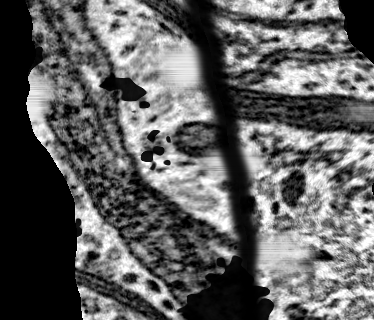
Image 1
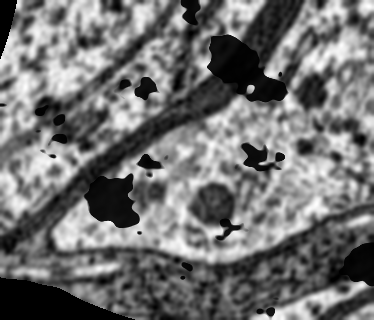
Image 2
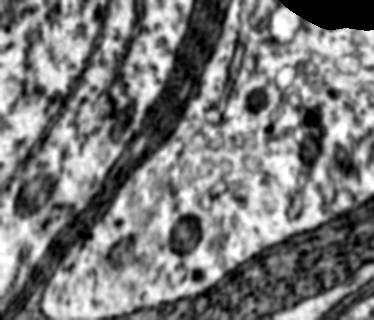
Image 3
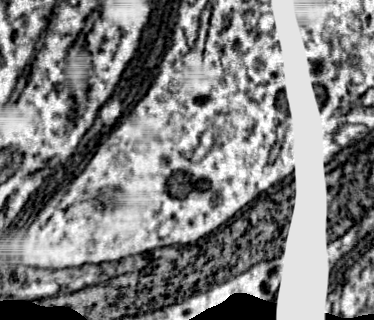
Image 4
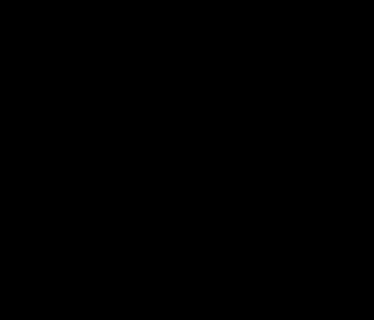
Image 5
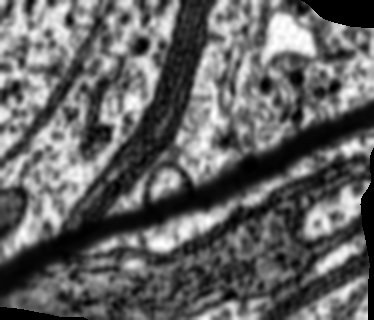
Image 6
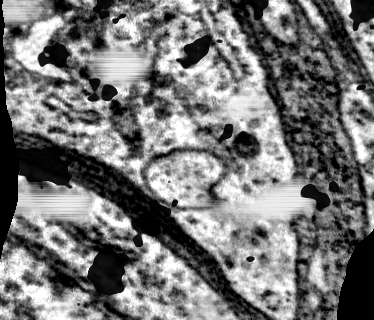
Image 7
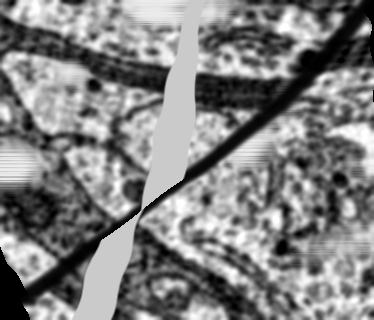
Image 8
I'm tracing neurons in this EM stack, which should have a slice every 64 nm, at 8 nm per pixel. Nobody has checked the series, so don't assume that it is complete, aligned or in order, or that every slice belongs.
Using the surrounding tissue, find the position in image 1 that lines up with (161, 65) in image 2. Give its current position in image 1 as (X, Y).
(236, 44)

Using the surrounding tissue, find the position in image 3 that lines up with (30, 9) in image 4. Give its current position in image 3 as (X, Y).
(69, 46)

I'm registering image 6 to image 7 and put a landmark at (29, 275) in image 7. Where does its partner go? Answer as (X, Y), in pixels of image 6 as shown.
(57, 37)

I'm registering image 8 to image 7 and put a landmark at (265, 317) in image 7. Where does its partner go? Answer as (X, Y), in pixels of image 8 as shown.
(30, 51)

